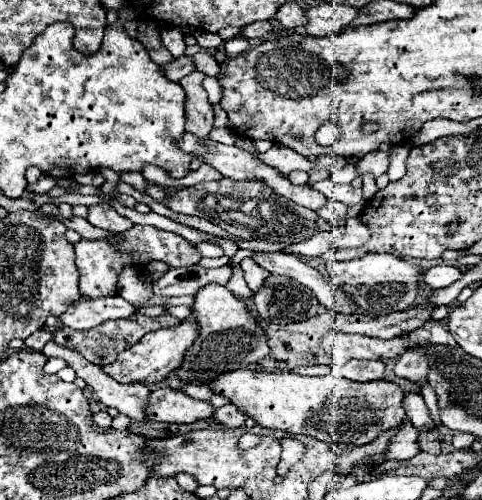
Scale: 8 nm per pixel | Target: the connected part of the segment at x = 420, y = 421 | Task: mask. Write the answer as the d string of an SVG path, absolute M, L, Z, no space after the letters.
M414 392L406 394L404 396L404 410L410 416L416 430L432 430L436 426L434 420L430 418L430 410L426 408L420 394L414 394Z

